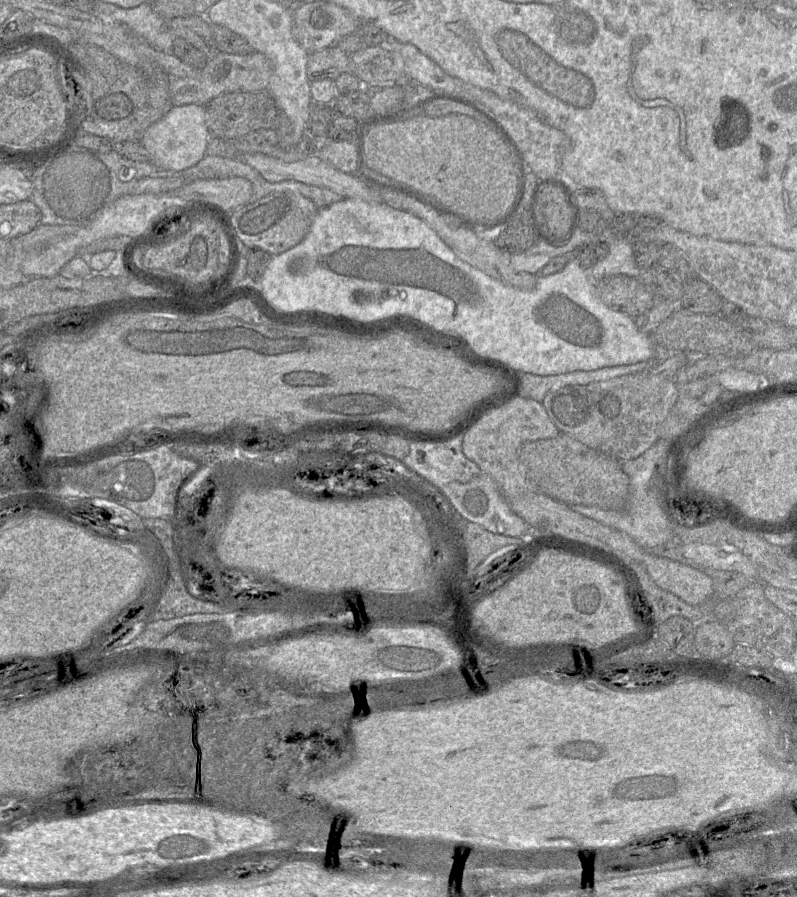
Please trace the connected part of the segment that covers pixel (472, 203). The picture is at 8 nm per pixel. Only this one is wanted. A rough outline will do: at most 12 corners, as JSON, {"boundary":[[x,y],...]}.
{"boundary":[[480,114],[374,126],[365,170],[481,226],[519,171]]}

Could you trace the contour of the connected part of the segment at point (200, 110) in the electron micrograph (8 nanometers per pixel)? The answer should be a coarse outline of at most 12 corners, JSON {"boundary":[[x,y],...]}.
{"boundary":[[204,105],[173,106],[141,139],[158,168],[206,155]]}

